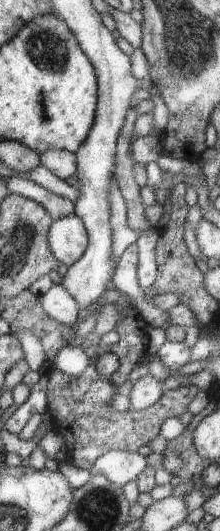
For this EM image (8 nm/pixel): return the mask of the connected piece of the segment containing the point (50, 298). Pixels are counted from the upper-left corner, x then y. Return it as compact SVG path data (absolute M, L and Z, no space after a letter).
M61 284L52 285L47 293L41 295L40 306L51 319L63 325L74 325L79 317L79 307L73 296Z

